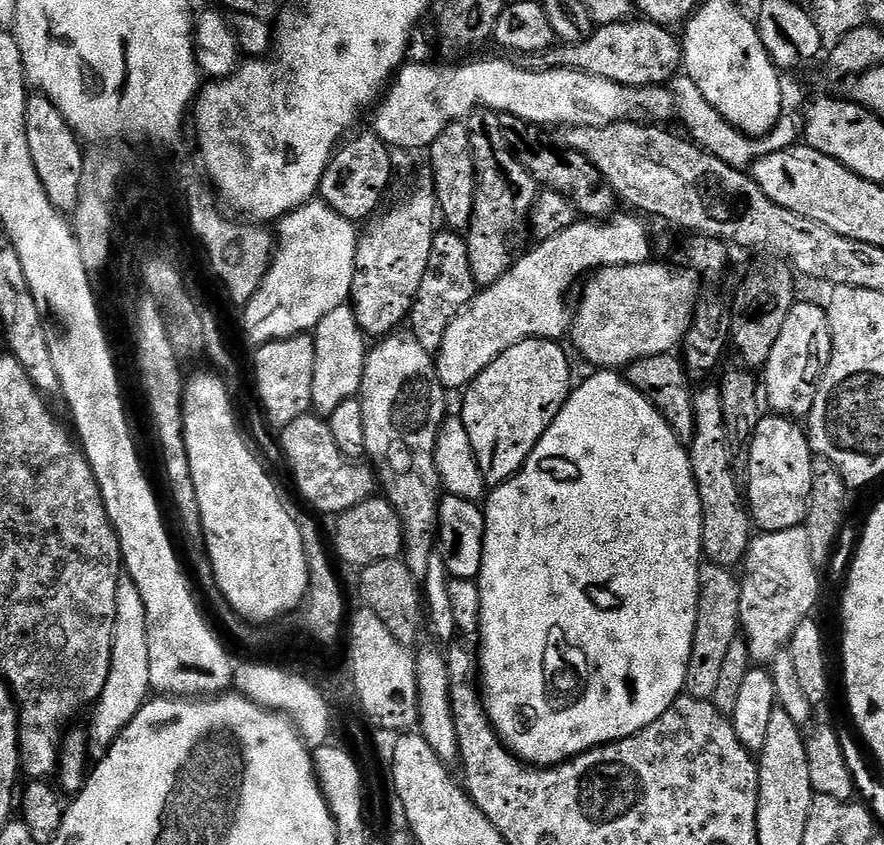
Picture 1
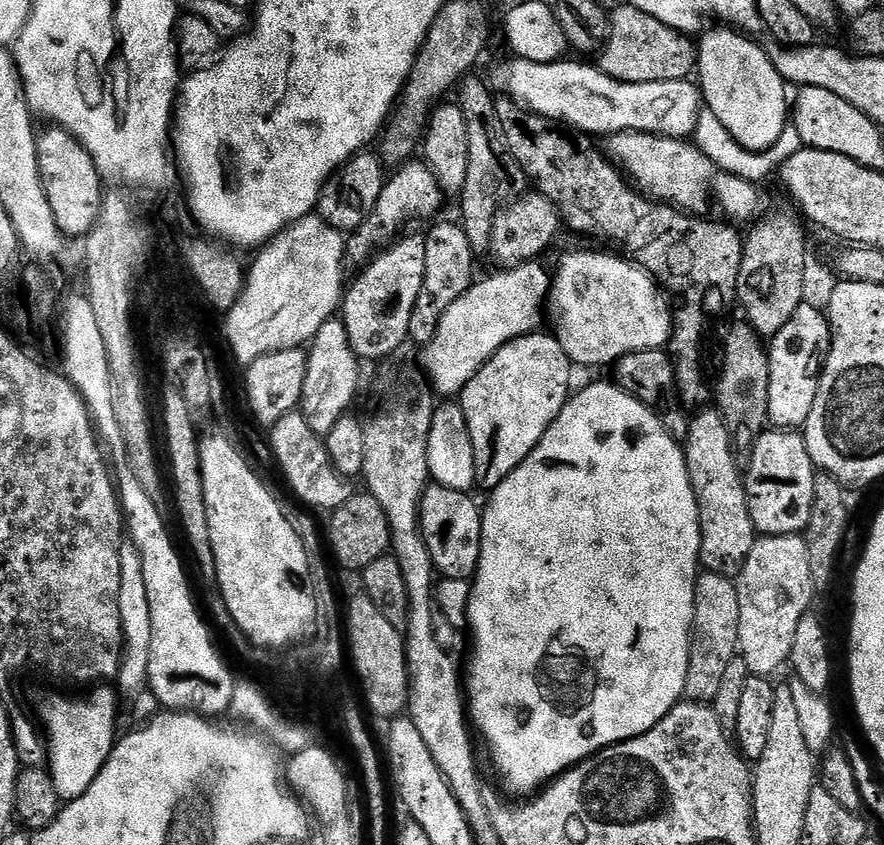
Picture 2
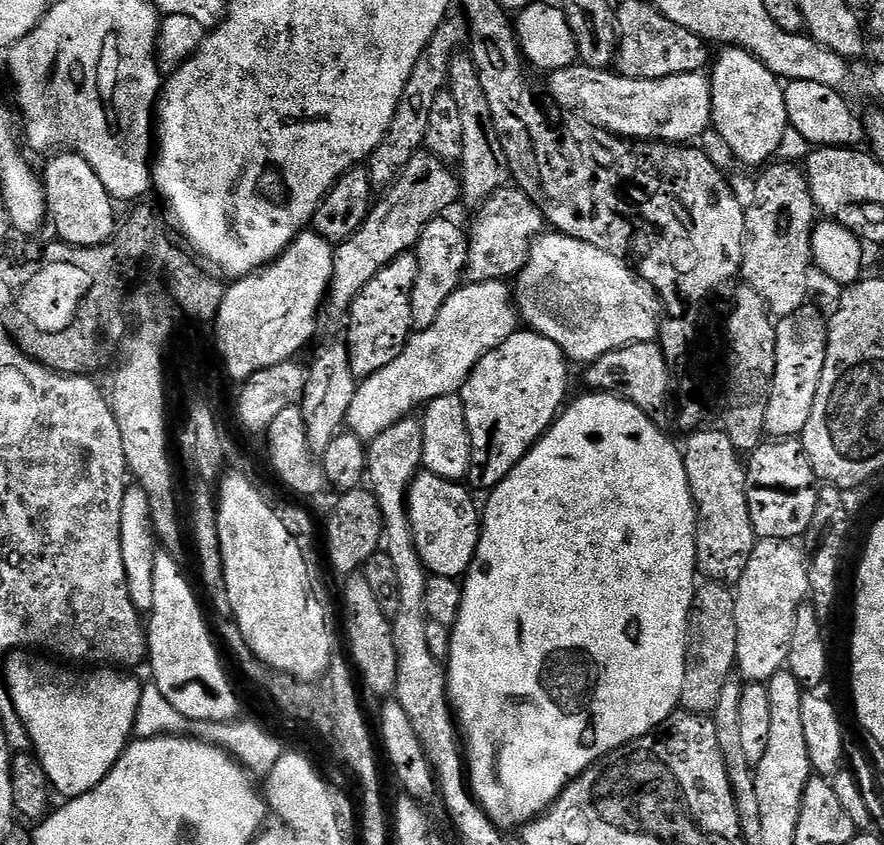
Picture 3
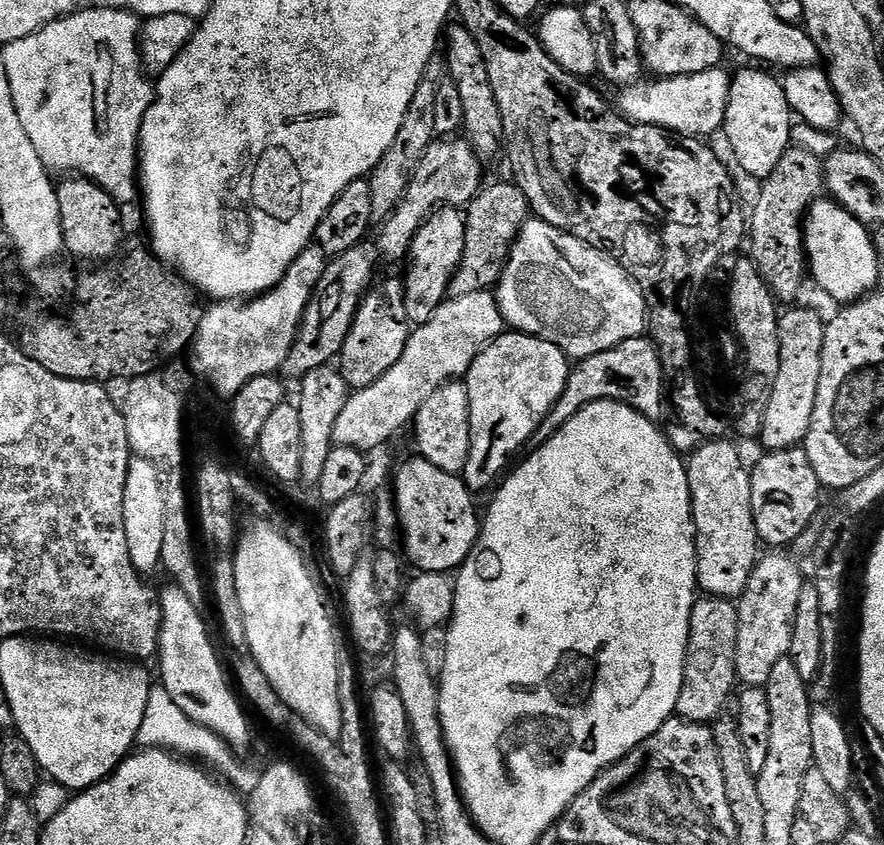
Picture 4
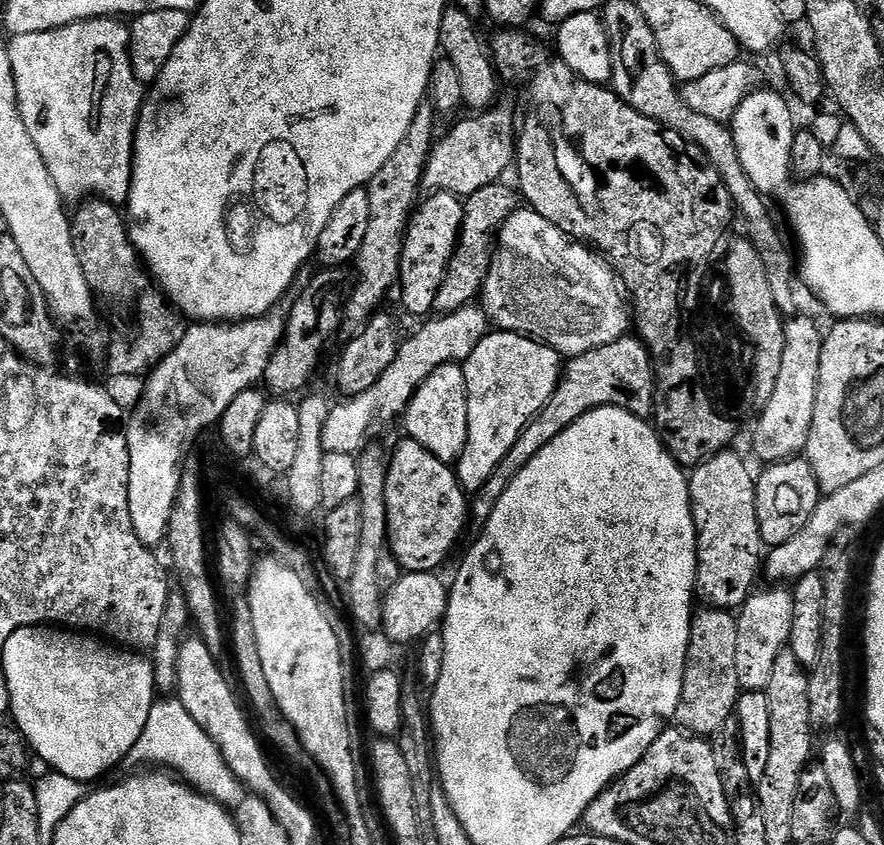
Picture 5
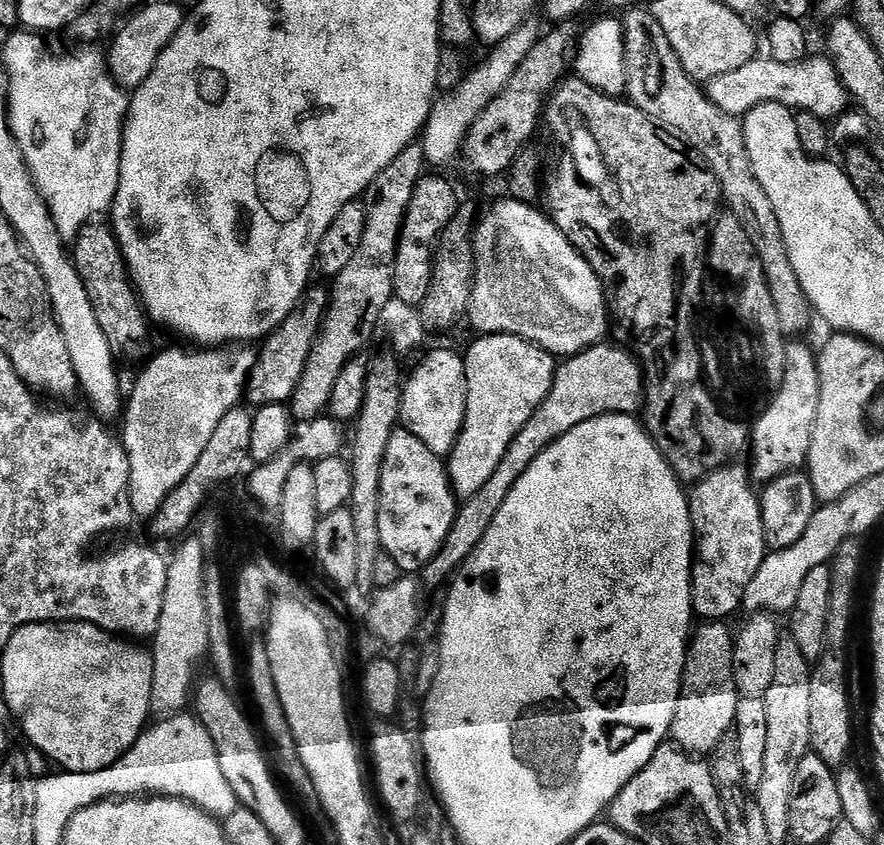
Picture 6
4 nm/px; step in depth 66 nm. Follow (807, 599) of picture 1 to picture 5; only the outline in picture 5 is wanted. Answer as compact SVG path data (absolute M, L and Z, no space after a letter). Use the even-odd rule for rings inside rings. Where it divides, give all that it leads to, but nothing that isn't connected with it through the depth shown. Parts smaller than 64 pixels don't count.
M768 586L765 592L753 591L742 607L738 609L738 650L734 666L738 682L745 692L763 692L770 686L770 674L778 654L788 647L790 622L794 622L794 602L792 593L784 586Z

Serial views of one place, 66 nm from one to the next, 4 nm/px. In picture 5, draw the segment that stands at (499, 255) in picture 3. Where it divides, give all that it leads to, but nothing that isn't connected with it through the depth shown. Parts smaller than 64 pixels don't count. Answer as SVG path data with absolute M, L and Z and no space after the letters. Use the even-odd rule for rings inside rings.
M497 182L490 186L482 186L482 190L478 190L473 196L464 200L460 236L456 239L456 249L450 258L446 278L442 278L438 298L434 298L434 309L437 313L447 314L469 307L475 301L472 299L475 296L477 299L483 293L484 279L490 270L496 234L510 213L515 212L518 207L517 193L513 192L504 185L504 182Z

